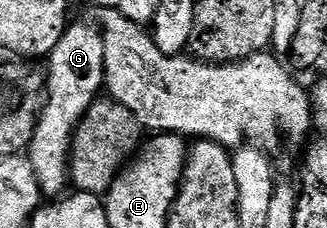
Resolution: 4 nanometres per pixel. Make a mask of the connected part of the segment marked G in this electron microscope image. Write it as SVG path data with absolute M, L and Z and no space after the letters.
M92 21L69 22L62 41L58 41L52 54L47 56L47 63L44 108L28 142L26 158L32 162L41 192L48 197L60 197L70 183L72 138L76 136L76 126L104 87L104 37L99 26Z

